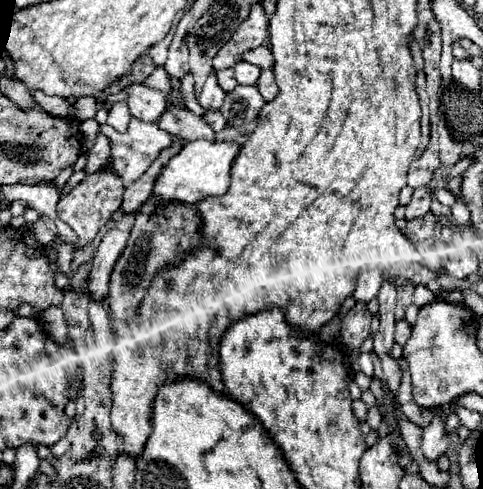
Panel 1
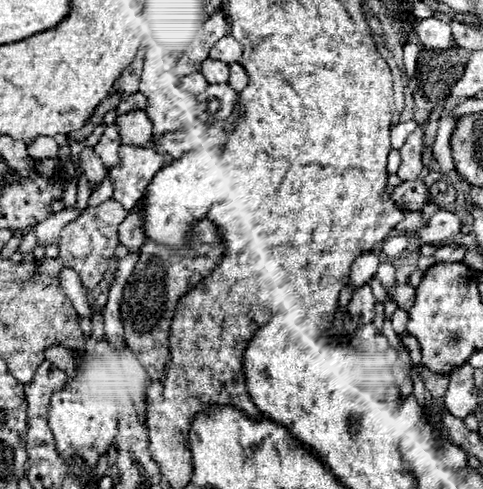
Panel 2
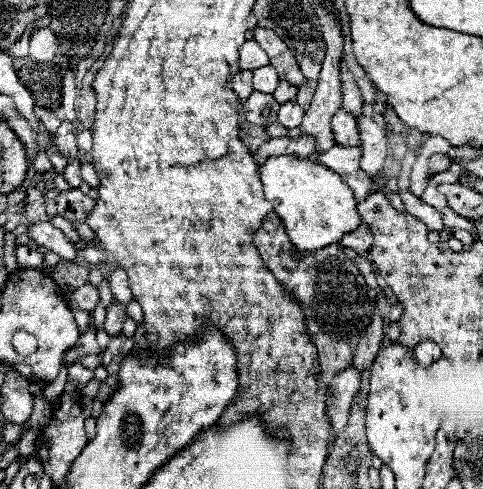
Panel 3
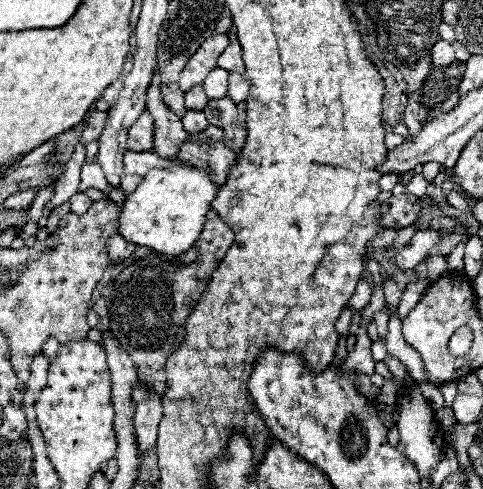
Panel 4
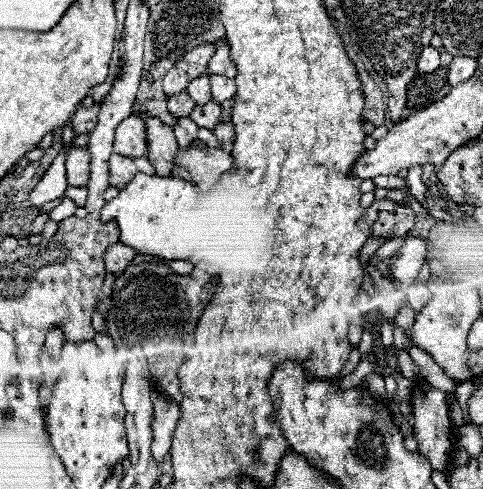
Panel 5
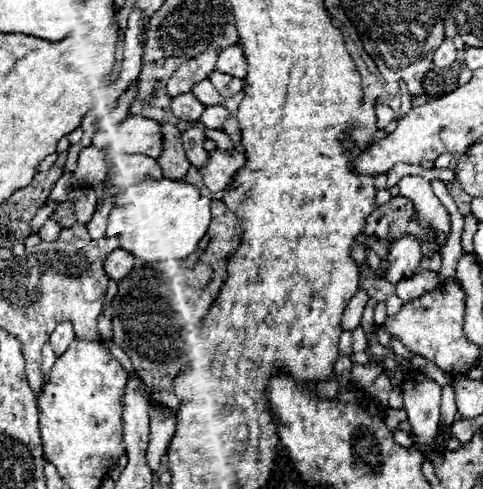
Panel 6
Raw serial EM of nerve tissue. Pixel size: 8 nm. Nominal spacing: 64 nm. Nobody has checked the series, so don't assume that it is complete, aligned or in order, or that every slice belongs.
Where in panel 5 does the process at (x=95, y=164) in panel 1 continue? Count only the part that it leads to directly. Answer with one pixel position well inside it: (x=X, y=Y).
(x=84, y=120)

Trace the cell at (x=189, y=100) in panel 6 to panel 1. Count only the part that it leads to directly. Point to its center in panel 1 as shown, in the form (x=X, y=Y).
(x=226, y=78)

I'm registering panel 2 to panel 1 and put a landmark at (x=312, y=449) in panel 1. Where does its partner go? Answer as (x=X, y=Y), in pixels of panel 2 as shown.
(x=347, y=440)

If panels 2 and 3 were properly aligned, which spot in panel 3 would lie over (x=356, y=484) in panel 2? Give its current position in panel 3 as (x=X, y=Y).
(x=129, y=479)

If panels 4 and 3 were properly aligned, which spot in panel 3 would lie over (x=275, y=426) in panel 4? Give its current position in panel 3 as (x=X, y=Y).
(x=207, y=426)

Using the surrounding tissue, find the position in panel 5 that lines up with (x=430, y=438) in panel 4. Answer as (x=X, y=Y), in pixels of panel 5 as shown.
(x=444, y=437)

